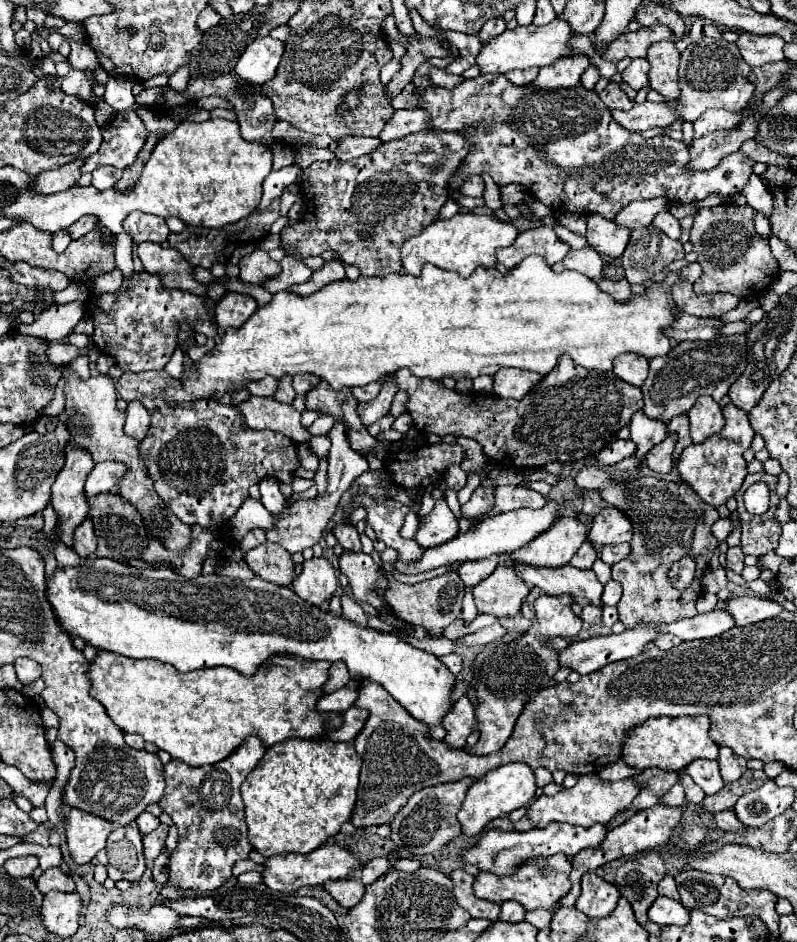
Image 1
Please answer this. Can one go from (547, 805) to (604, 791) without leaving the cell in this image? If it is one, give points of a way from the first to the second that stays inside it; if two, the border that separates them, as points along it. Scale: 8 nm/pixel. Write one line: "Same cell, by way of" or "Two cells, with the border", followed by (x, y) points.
Same cell, by way of (579, 804)

